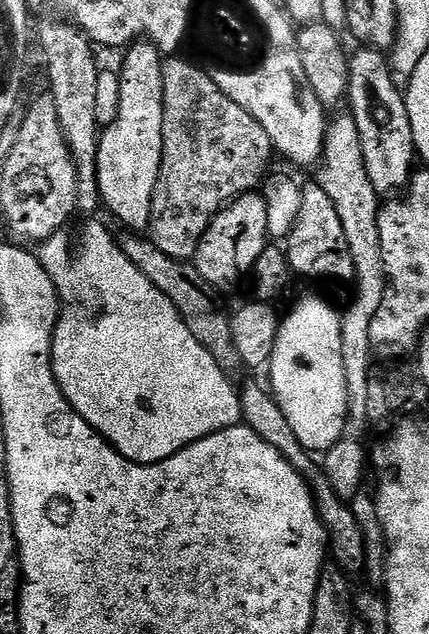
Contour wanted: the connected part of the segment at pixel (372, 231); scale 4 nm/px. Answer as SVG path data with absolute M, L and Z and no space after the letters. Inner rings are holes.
M351 115L336 117L333 121L331 118L327 122L324 134L324 156L319 169L318 184L326 191L326 195L330 195L330 199L334 202L334 207L338 211L338 219L342 219L342 232L346 234L346 244L350 247L350 259L354 261L353 269L356 272L354 278L354 285L357 285L356 294L353 295L348 310L343 310L340 318L342 323L342 367L346 371L346 391L348 392L346 402L348 423L342 429L343 439L323 454L325 457L324 470L322 470L324 480L330 483L330 487L335 491L336 496L341 501L349 503L358 495L365 484L363 481L366 449L364 453L364 449L358 440L363 437L364 432L370 429L366 409L367 379L374 364L374 350L370 343L370 323L374 319L374 315L378 315L378 307L382 307L382 299L386 292L386 278L384 264L382 263L382 235L378 235L378 215L380 214L382 197L381 194L377 193L374 183L370 183L370 175L366 175L366 163L362 155L362 139L358 139L358 123Z

